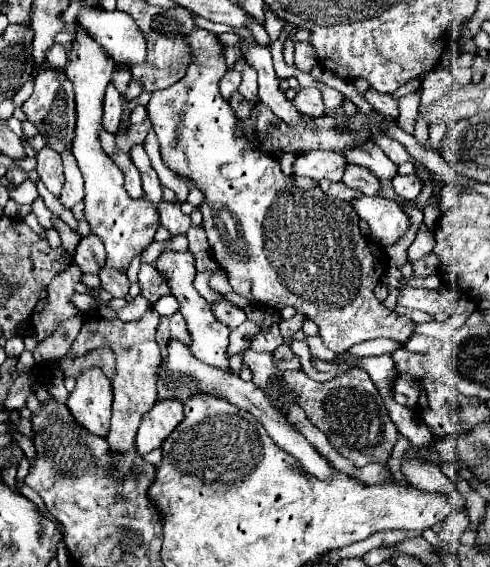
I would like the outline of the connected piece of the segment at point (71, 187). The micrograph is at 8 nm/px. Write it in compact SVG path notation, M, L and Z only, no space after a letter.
M61 152L61 160L63 160L63 172L65 172L65 186L61 190L59 200L67 210L71 210L77 202L83 200L83 176L71 152Z

